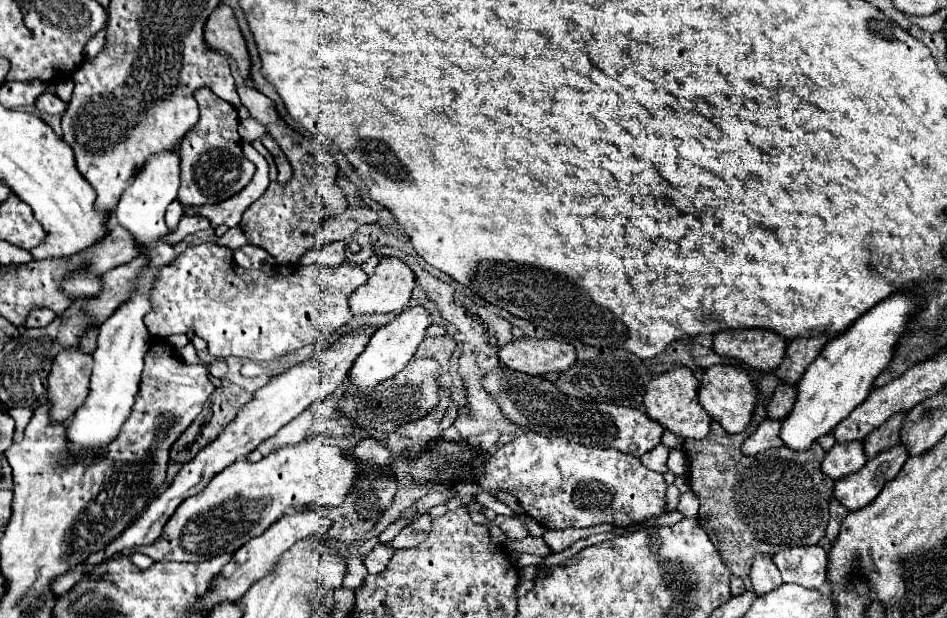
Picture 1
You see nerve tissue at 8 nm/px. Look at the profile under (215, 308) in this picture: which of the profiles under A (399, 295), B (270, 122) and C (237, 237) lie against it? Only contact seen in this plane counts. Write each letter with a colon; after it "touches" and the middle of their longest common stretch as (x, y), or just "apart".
A: touches (352, 293)
B: touches (288, 265)
C: touches (224, 246)

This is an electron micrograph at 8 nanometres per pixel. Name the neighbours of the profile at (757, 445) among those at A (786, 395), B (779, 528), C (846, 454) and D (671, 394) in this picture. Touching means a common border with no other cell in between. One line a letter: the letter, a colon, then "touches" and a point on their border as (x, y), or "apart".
A: touches (773, 419)
B: touches (749, 436)
C: apart
D: apart

